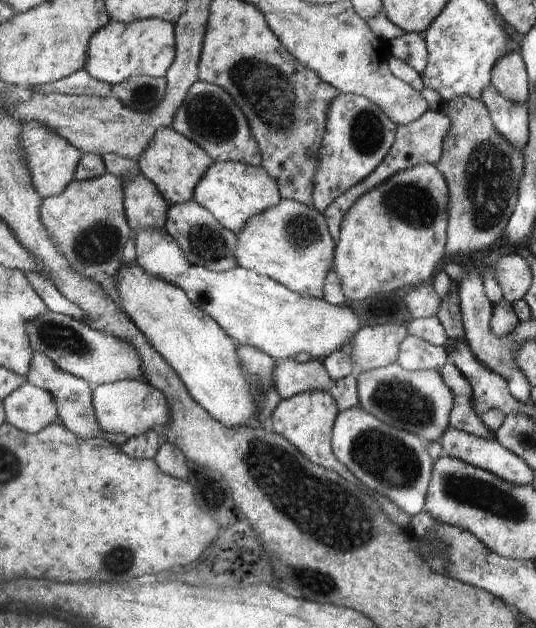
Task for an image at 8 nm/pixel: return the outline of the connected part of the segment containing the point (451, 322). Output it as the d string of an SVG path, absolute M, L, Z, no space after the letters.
M452 282L452 290L448 296L440 303L440 310L436 316L442 323L447 336L451 340L466 340L466 330L464 330L463 313L460 310L460 298L458 297L458 285Z

